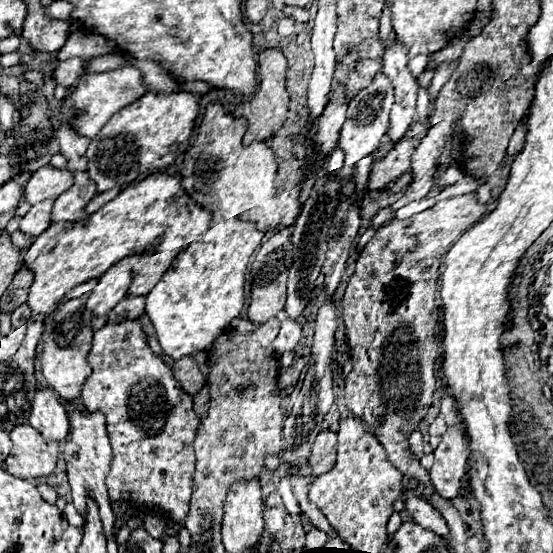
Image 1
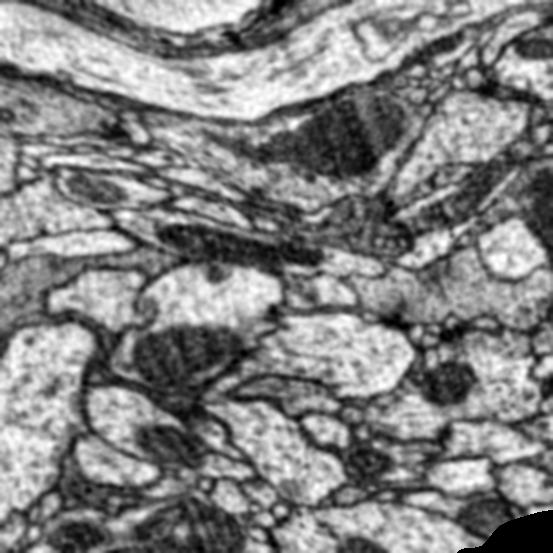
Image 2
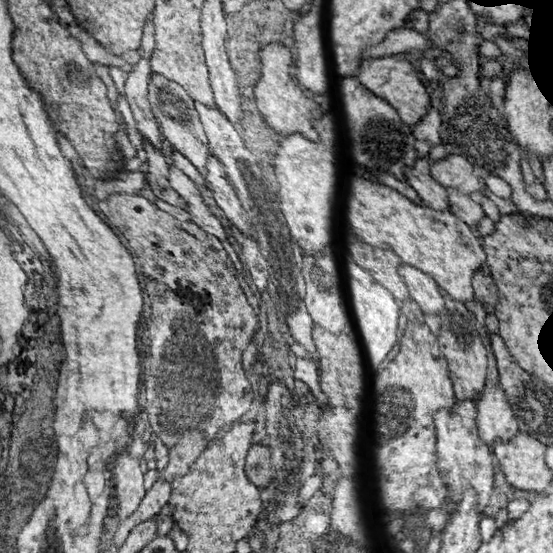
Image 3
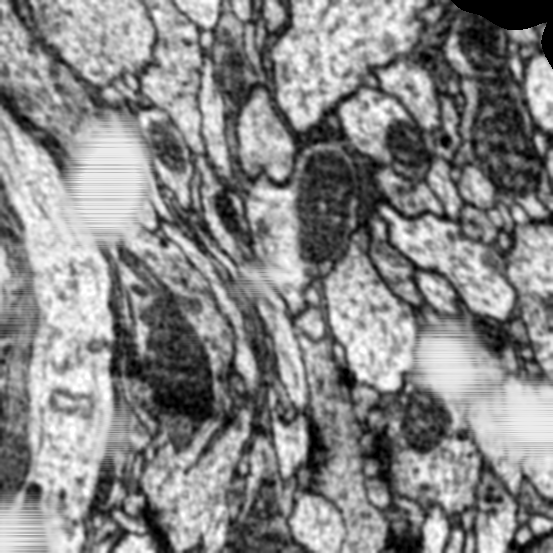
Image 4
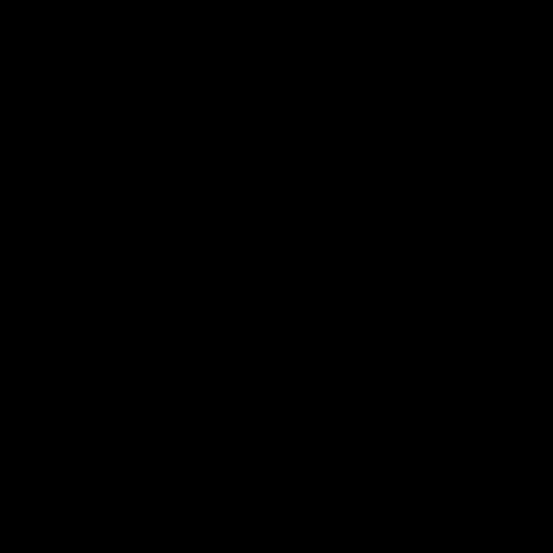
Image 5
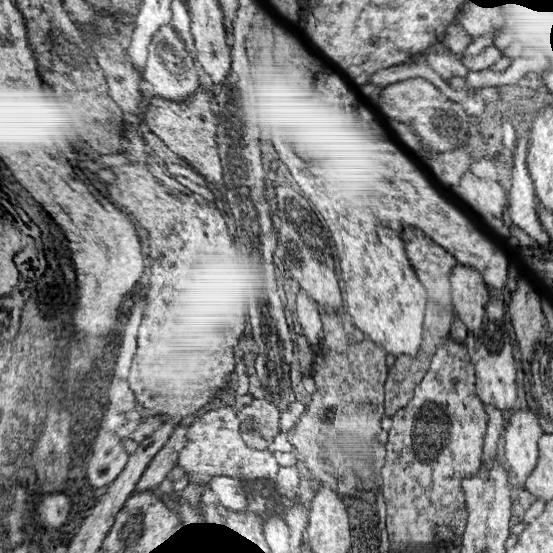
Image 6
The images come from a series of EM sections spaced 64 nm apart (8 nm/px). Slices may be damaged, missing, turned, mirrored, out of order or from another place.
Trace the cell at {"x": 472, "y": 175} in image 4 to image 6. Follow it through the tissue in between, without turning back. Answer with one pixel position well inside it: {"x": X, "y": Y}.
{"x": 485, "y": 197}

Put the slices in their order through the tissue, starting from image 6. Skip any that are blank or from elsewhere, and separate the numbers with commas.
6, 1, 3, 2, 4

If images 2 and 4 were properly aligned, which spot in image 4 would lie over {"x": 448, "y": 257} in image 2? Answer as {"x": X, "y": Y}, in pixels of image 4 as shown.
{"x": 308, "y": 462}

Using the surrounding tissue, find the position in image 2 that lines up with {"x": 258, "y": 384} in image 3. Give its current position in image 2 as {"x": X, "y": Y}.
{"x": 369, "y": 208}

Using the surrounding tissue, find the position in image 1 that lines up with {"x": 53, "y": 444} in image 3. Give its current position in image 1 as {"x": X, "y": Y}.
{"x": 518, "y": 428}

